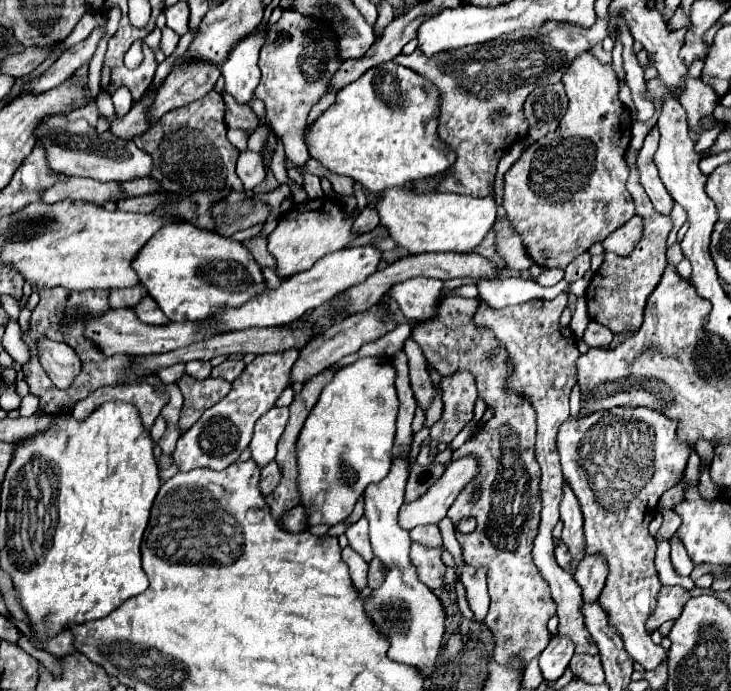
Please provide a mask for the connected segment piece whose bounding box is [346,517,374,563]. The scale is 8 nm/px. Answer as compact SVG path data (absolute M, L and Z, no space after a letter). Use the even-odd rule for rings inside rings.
M362 517L360 521L352 523L348 529L346 529L346 537L350 541L350 547L360 553L368 563L372 561L374 553L372 553L372 547L370 547L370 539L368 539L368 519Z

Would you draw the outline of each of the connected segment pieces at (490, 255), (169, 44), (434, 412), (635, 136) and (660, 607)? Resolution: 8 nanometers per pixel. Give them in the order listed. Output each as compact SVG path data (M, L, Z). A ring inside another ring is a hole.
M490 231L488 237L486 237L486 241L482 241L482 243L472 252L484 255L484 257L490 259L496 267L504 267L504 265L506 265L506 263L502 261L502 257L496 255L496 249L494 249L494 231Z
M164 27L162 29L162 41L160 41L160 47L162 47L162 51L164 51L164 55L170 55L172 51L174 51L174 47L178 45L178 35L176 35L176 31L172 31L172 29L168 29L168 27Z
M438 397L426 411L426 427L434 425L438 419L440 419L440 413L442 413L442 399Z
M634 121L632 123L632 141L630 141L630 147L628 147L628 151L632 151L632 153L636 153L636 151L640 151L640 147L642 147L642 143L644 143L644 137L648 135L648 125L646 123L640 123L640 121Z
M662 587L660 595L658 595L658 605L656 605L652 617L648 619L646 629L652 631L654 627L660 627L664 621L678 619L680 611L688 599L690 597L682 595L682 587Z

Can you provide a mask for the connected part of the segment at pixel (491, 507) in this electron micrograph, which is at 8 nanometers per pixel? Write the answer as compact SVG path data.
M446 297L440 307L438 315L430 321L418 323L412 329L414 341L422 347L428 363L436 373L442 377L454 375L458 371L468 371L476 379L478 397L486 403L486 409L492 409L494 415L488 423L484 423L460 449L454 451L454 457L462 457L468 453L478 455L480 459L480 473L478 483L472 481L470 493L460 493L458 499L452 503L448 517L456 525L462 517L476 517L478 527L474 533L460 535L456 531L456 539L464 551L464 559L472 567L488 567L488 591L490 591L490 611L486 615L486 623L492 629L496 637L496 649L494 659L502 665L510 665L510 659L518 659L522 667L526 667L532 659L536 659L544 647L550 641L550 631L546 627L548 619L556 615L556 605L552 603L548 585L540 577L540 571L536 571L536 565L532 563L532 543L538 533L540 523L540 467L534 459L534 443L536 443L536 413L532 405L526 399L520 399L520 395L504 391L508 367L506 367L506 351L504 347L492 337L490 331L482 331L472 323L472 315L476 311L478 299L464 299L464 297Z

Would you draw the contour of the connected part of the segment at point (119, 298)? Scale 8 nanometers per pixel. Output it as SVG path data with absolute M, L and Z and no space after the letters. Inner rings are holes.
M138 285L138 287L128 287L128 289L110 289L110 305L112 309L120 309L120 307L136 307L136 303L146 295L146 287Z

